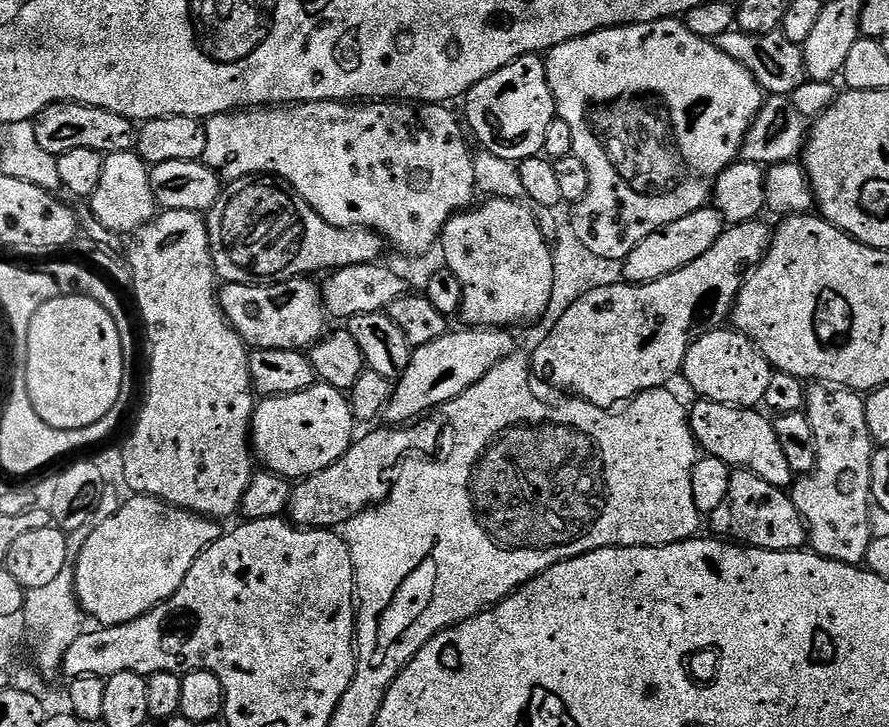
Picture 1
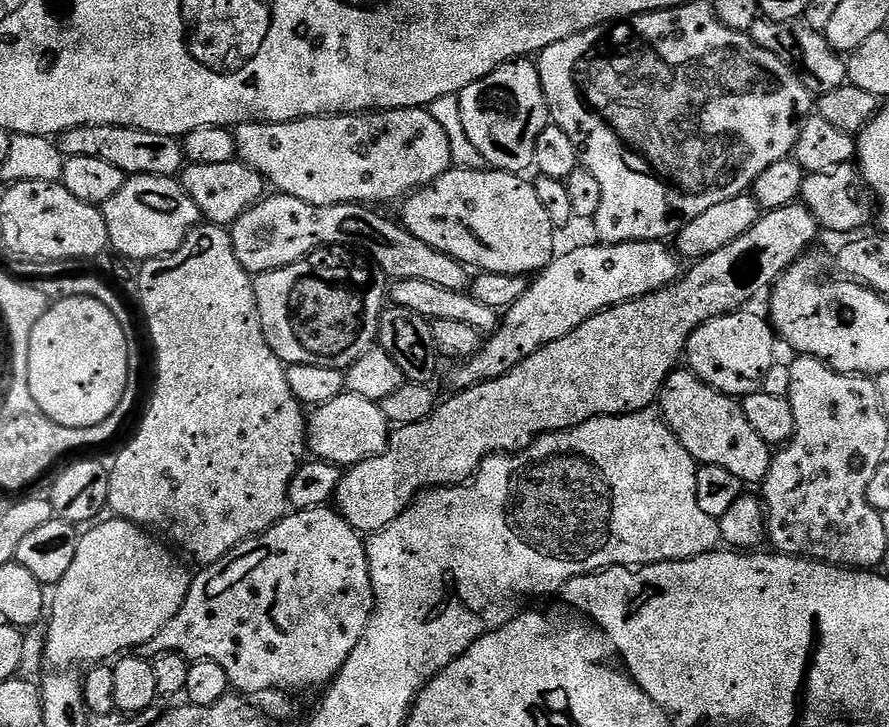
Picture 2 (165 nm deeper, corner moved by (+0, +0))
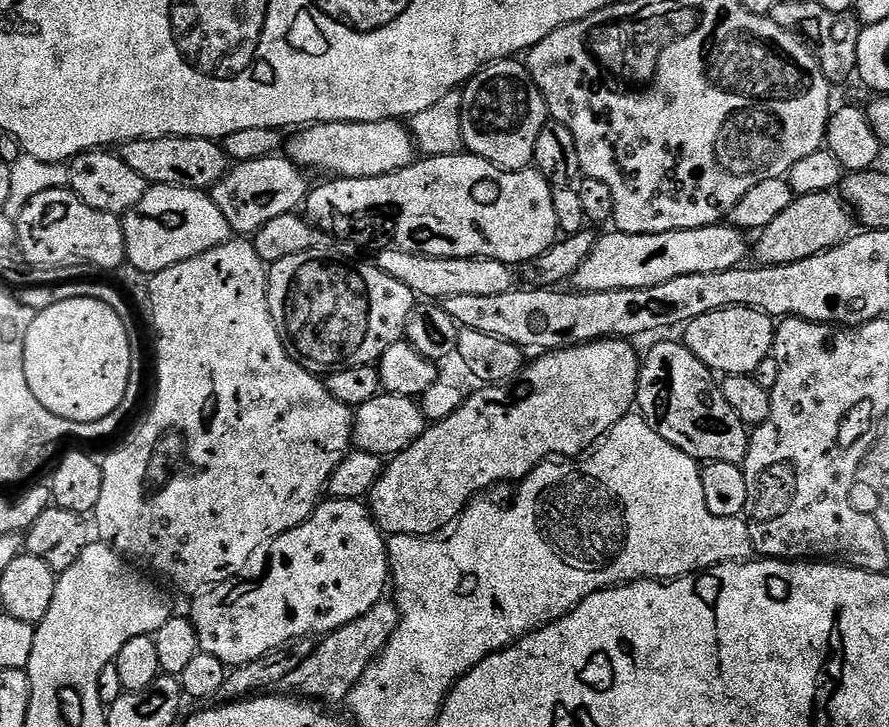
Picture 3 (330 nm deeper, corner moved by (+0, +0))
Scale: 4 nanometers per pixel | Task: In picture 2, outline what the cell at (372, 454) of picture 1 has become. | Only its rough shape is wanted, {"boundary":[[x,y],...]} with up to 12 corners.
{"boundary":[[765,211],[675,284],[594,314],[397,427],[341,475],[381,532],[422,490],[595,416],[651,409],[693,330],[811,249]]}

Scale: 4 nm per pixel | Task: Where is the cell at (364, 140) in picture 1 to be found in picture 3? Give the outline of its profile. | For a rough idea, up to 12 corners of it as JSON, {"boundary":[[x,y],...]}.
{"boundary":[[398,120],[314,124],[288,159],[332,178],[374,178],[415,164]]}

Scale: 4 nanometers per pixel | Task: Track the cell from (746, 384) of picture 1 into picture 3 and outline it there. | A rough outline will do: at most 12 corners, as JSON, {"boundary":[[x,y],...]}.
{"boundary":[[727,308],[683,325],[682,343],[721,377],[772,355],[776,324]]}

